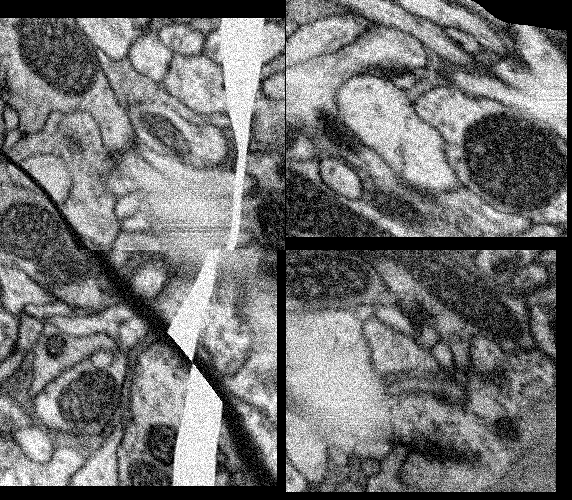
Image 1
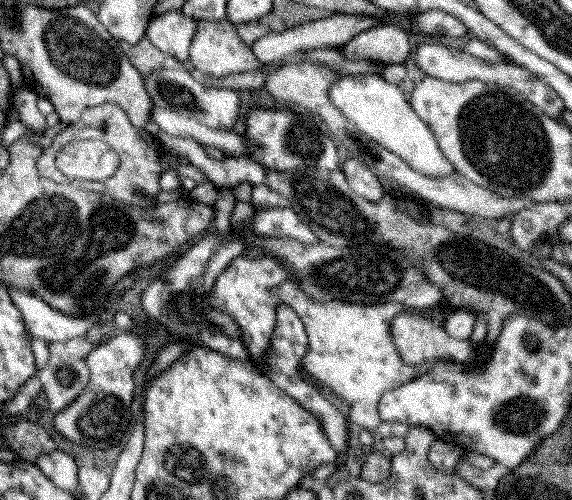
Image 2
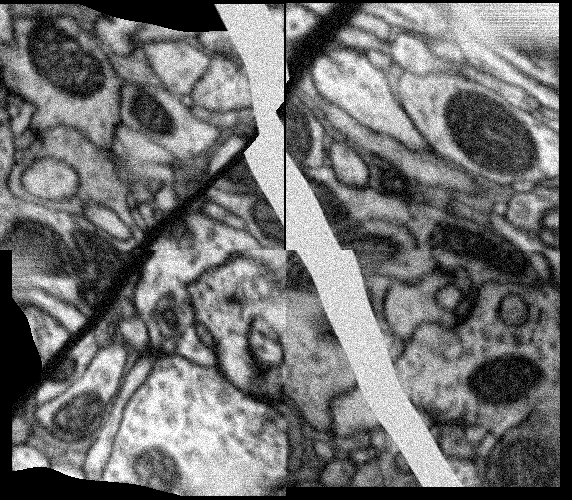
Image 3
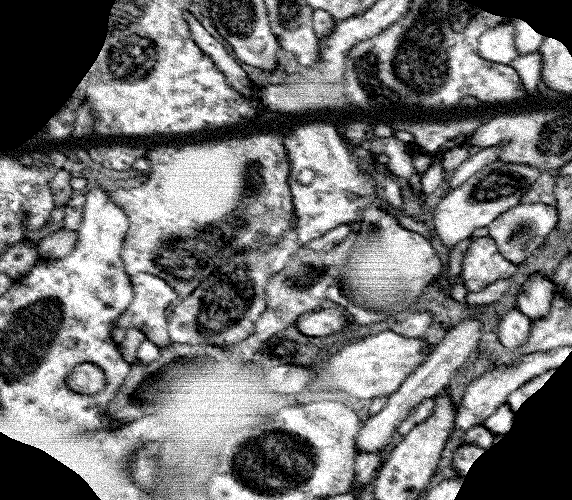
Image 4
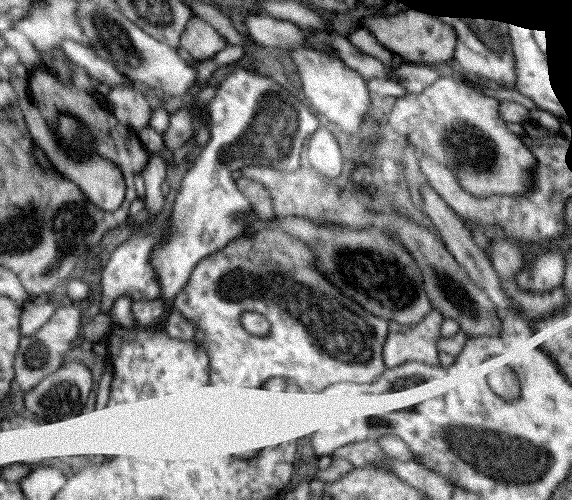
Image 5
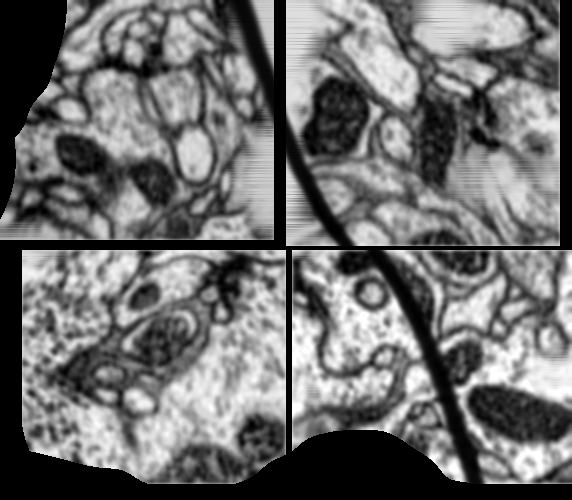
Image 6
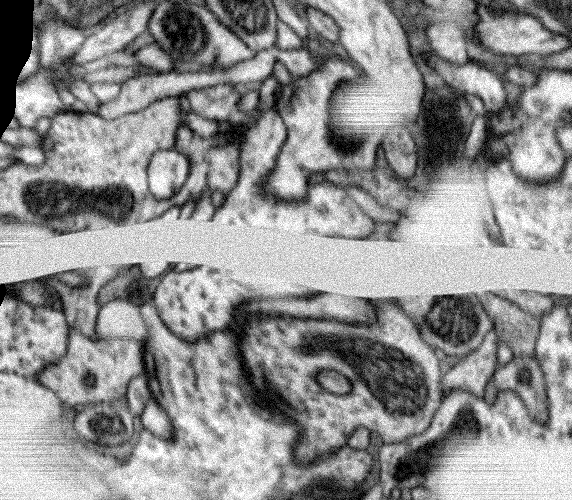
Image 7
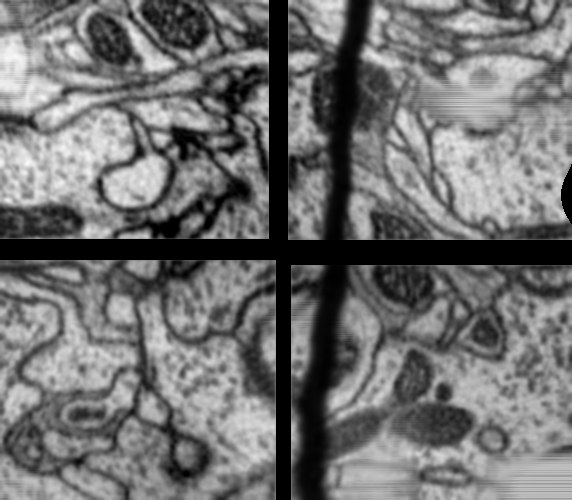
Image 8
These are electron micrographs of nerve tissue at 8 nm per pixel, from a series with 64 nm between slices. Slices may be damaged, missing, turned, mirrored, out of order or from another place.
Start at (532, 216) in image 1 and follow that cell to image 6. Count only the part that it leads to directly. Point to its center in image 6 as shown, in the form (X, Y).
(517, 113)

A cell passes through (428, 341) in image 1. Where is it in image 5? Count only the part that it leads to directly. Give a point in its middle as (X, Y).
(453, 345)

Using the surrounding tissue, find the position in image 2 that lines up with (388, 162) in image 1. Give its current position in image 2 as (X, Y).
(402, 164)

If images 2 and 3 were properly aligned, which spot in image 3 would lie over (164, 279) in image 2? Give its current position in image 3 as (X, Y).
(145, 285)

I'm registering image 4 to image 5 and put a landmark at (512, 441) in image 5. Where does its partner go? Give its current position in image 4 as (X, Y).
(39, 352)

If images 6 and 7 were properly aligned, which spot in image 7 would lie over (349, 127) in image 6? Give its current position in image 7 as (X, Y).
(359, 141)

